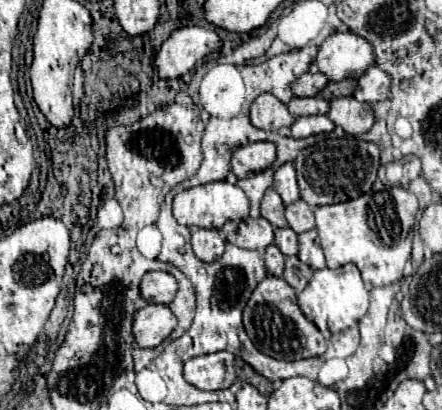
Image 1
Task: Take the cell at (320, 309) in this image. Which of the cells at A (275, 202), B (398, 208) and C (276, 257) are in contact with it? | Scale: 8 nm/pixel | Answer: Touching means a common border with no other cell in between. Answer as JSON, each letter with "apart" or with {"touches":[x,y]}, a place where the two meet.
{"A":"apart","B":{"touches":[341,266]},"C":"apart"}

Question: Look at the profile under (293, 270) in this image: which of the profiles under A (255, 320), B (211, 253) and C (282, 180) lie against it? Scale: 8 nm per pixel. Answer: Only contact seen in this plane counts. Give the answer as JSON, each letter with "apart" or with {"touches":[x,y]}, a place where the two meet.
{"A":{"touches":[289,284]},"B":"apart","C":"apart"}

